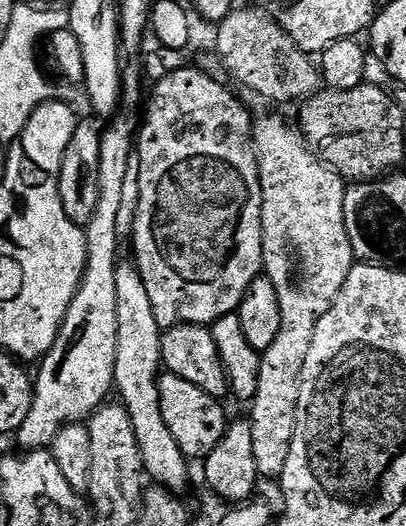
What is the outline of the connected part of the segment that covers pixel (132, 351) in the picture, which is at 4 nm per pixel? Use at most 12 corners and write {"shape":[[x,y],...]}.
{"shape":[[115,271],[114,384],[151,482],[186,485],[160,411],[162,333],[141,283]]}

